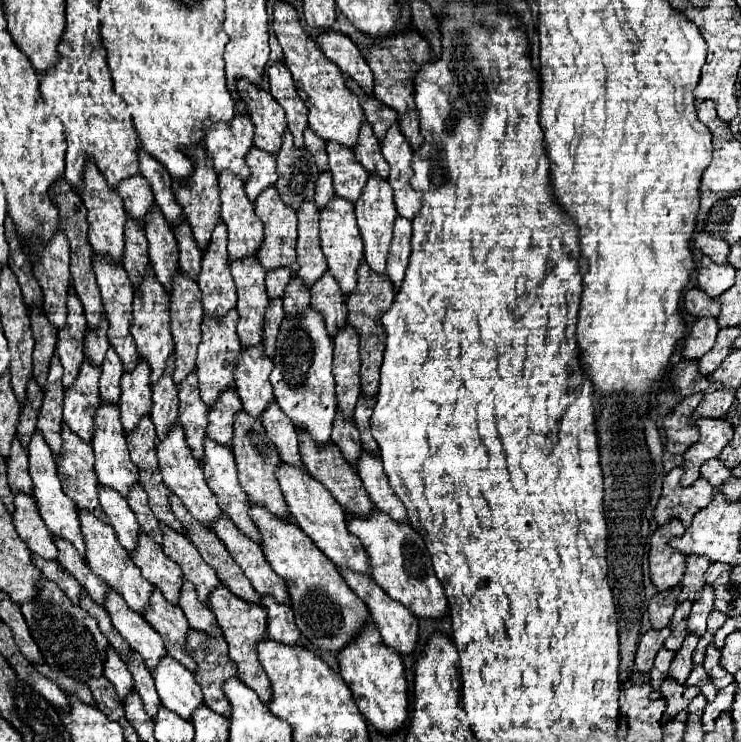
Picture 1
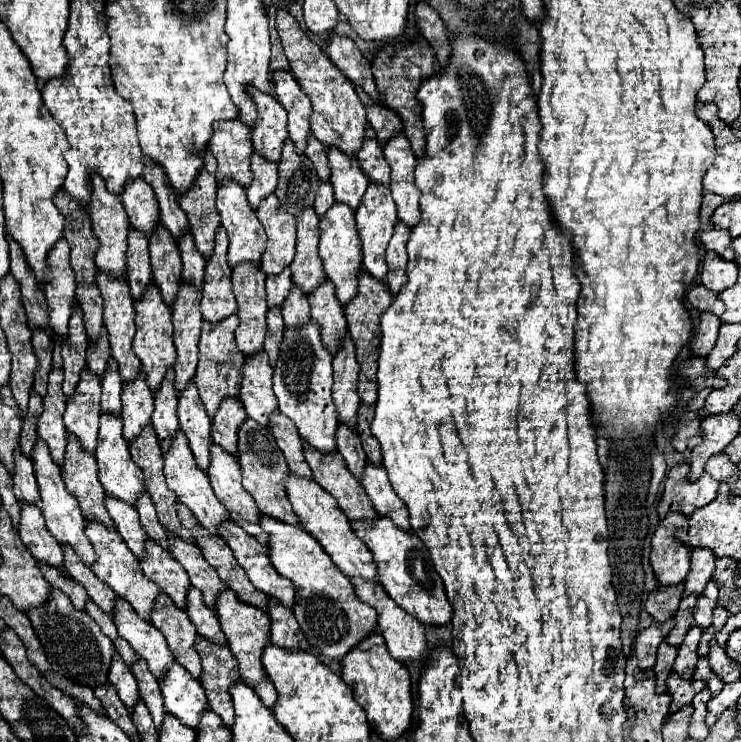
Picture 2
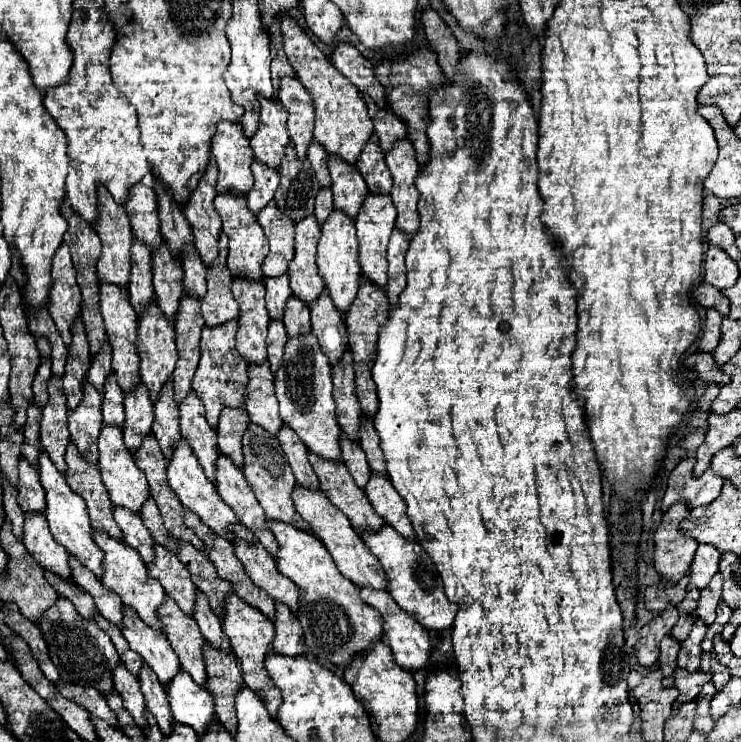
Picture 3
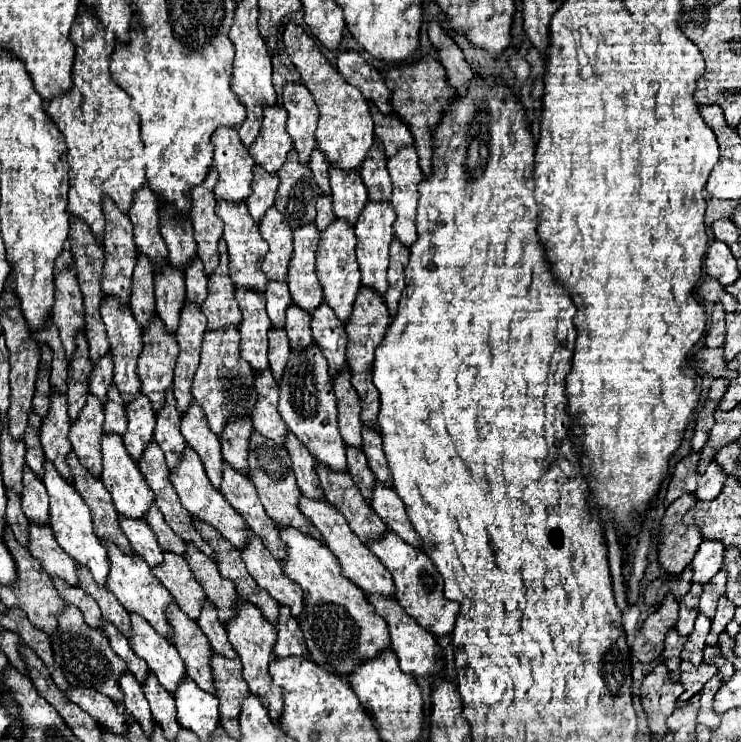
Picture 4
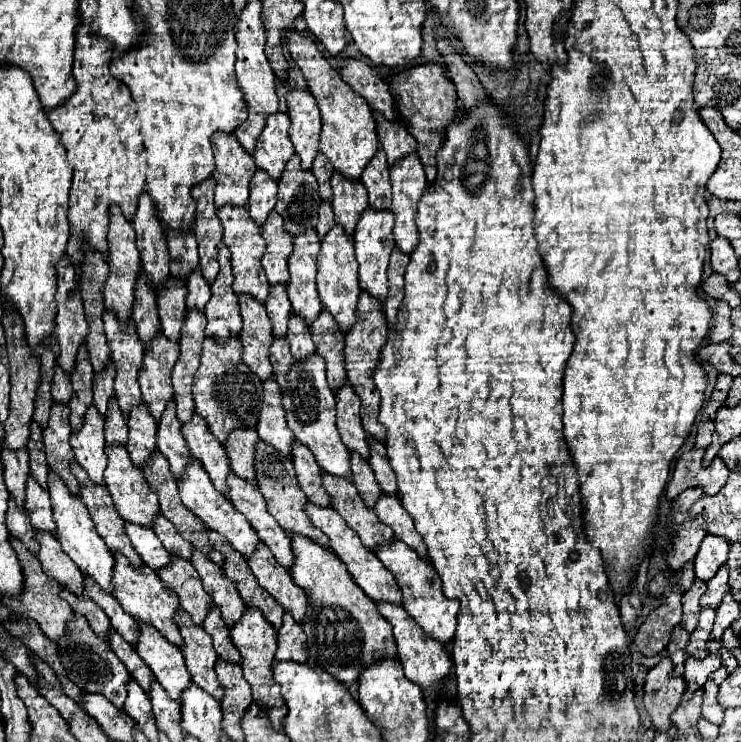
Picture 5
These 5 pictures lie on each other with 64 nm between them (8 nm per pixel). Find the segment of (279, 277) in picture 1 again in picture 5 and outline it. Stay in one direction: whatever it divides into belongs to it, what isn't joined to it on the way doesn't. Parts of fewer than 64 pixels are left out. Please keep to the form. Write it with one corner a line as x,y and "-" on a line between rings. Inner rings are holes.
272,286
266,300
268,316
274,324
274,338
286,338
290,320
290,300
286,296
286,286

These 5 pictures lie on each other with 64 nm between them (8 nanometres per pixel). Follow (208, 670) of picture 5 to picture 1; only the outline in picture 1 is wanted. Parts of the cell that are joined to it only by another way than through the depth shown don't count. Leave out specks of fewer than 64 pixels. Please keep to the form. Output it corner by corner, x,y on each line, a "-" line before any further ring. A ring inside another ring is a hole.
156,588
156,590
152,590
150,604
142,612
142,616
146,618
146,622
150,622
150,626
156,632
162,634
168,654
174,660
178,660
182,666
186,666
190,672
196,672
198,664
186,652
186,638
190,634
190,624
188,624
188,620
184,616
182,608
170,604
164,598
164,594

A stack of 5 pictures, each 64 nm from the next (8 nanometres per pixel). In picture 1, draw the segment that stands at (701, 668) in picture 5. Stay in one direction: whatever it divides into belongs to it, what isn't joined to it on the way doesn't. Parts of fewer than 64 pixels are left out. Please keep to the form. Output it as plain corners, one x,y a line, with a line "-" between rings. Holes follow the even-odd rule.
666,678
666,682
662,682
662,696
666,698
668,706
666,706
666,714
664,714
664,722
674,718
674,714
678,714
680,710
686,710
688,704
692,702
694,696
700,694
700,686
686,686
686,684
678,684
672,678

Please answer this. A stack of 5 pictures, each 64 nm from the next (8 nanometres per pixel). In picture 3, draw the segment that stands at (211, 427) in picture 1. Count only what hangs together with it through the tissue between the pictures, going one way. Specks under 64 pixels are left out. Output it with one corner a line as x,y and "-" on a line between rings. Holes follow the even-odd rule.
226,410
222,414
222,422
218,424
218,450
228,456
238,468
244,464
244,454
242,454
242,436
248,430
250,418
246,410

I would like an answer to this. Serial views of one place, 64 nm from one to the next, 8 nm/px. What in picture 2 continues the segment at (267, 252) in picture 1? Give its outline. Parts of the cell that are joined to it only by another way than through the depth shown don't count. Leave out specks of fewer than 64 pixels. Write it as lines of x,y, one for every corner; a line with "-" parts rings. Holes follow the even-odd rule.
276,196
266,198
266,202
256,210
256,216
268,236
268,246
262,254
262,270
268,276
280,274
294,260
296,218
278,206

